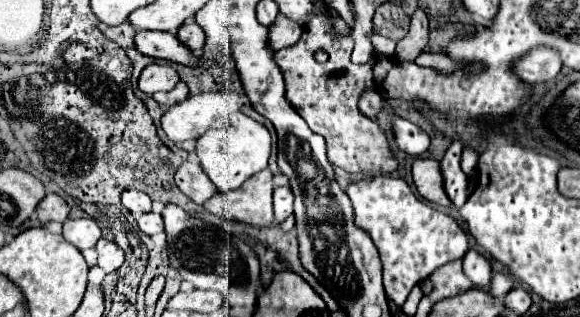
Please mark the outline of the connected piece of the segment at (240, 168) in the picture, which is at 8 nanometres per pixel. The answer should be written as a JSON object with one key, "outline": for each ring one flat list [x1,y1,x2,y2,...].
{"outline":[[234,111,228,117,228,125,216,131,206,131,198,139,196,155,200,159,202,169,208,173,208,177,214,181,214,185,220,191,234,191,238,189,250,175,262,171,268,167,268,157,270,157,270,131,250,119,244,113,235,114]]}

